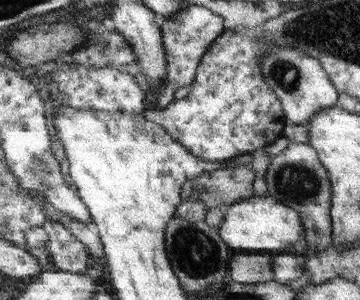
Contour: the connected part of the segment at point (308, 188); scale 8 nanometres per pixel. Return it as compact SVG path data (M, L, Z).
M288 139L289 146L280 155L272 158L265 178L269 193L276 201L282 201L299 211L306 231L306 244L310 250L328 250L333 243L331 216L333 187L329 171L322 165L319 153L309 143L298 143Z

